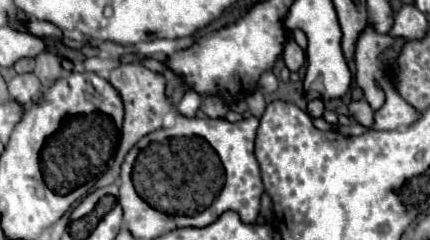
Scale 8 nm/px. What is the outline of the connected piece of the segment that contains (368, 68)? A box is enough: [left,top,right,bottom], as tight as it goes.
[355,26,393,110]

